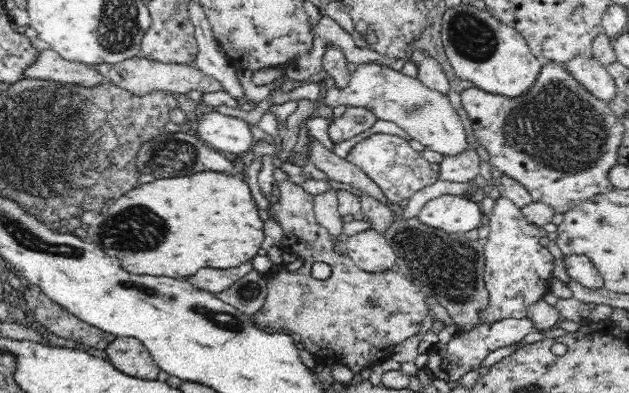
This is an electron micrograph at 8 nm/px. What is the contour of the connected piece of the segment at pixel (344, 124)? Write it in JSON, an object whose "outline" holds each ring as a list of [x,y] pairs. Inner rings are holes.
{"outline":[[[347,106],[342,116],[332,119],[327,127],[327,137],[331,143],[341,143],[347,141],[361,131],[369,129],[376,121],[376,117],[362,107]]]}

